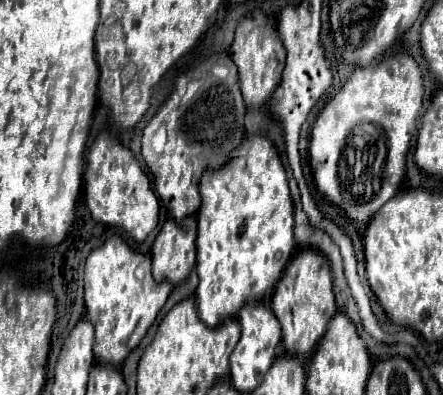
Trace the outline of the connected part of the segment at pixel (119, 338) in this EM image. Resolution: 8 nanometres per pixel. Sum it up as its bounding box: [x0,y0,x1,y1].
[85,236,173,368]

